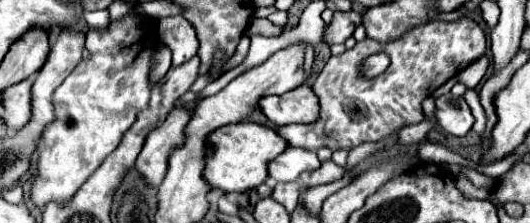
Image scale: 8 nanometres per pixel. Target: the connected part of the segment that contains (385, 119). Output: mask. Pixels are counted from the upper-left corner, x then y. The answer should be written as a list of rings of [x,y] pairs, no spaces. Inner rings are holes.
[[[471,17],[457,23],[429,21],[387,43],[367,37],[361,43],[355,43],[355,47],[347,49],[343,55],[331,57],[315,79],[313,91],[319,99],[319,119],[309,125],[275,127],[275,131],[289,145],[311,151],[317,151],[319,147],[353,149],[367,141],[379,141],[389,137],[399,127],[423,121],[421,101],[425,101],[437,87],[447,83],[467,65],[477,61],[483,53],[485,33]],[[373,53],[387,53],[391,57],[391,65],[379,77],[367,81],[359,77],[357,67],[367,55]]]

